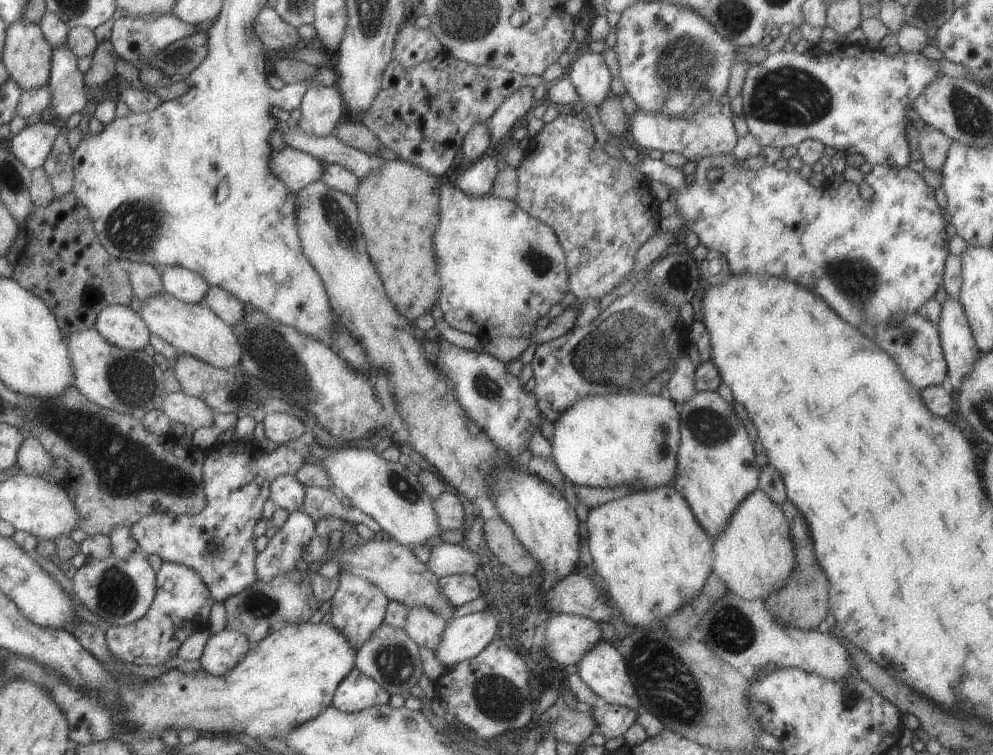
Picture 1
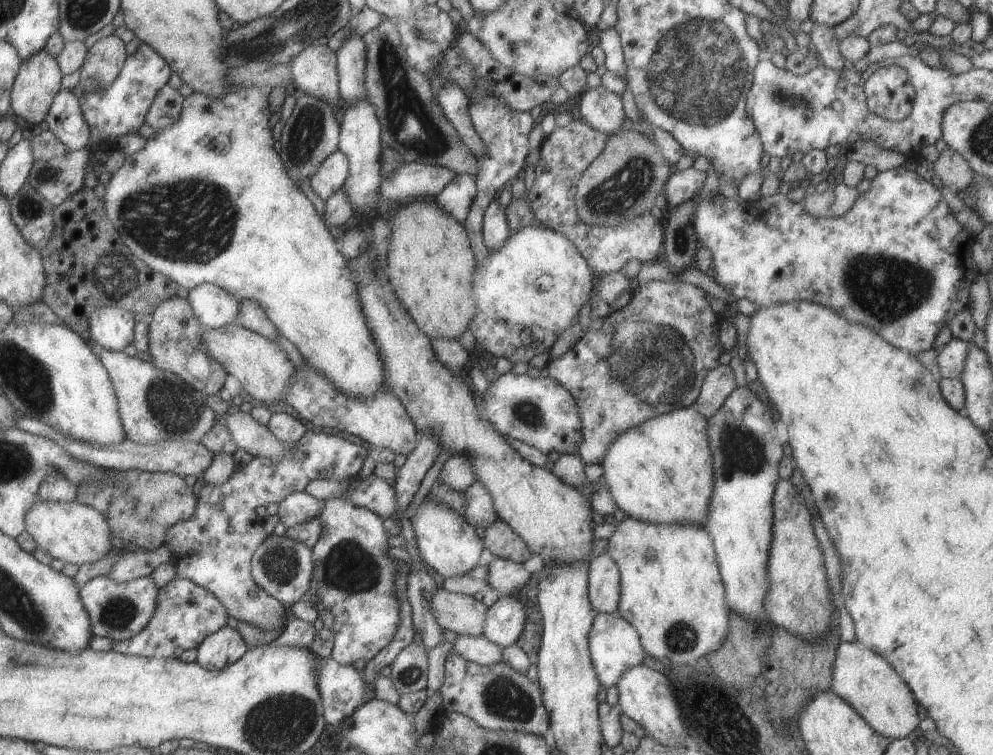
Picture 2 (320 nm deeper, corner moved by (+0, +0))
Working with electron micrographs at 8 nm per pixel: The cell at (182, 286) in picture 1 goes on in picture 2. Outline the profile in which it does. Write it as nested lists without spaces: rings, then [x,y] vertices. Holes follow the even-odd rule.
[[[207,282],[189,290],[186,299],[204,327],[219,328],[232,324],[239,314],[239,299]]]

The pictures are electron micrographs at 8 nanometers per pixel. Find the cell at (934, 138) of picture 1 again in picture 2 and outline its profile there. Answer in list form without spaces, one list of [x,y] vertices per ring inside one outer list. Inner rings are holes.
[[[947,146],[939,152],[937,160],[933,163],[933,172],[943,186],[956,193],[967,189],[973,176],[965,158]]]

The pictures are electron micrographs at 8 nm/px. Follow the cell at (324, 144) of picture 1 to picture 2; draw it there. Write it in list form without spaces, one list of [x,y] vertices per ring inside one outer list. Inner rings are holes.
[[[404,163],[393,170],[391,178],[383,178],[379,182],[379,200],[401,200],[402,198],[427,199],[434,198],[447,186],[455,176],[451,170],[441,166],[422,163]]]

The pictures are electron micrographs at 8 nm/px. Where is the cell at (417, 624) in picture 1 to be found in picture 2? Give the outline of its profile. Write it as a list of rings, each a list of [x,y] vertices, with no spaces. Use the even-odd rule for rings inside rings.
[[[457,635],[451,643],[463,660],[483,666],[503,661],[501,647],[481,636]]]

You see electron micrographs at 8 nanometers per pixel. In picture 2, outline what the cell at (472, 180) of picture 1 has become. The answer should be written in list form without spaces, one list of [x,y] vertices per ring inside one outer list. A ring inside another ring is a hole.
[[[497,196],[491,198],[489,206],[483,212],[483,220],[481,220],[481,234],[488,250],[499,250],[501,244],[505,244],[505,238],[509,238],[509,234],[512,234],[504,209],[497,199]]]

